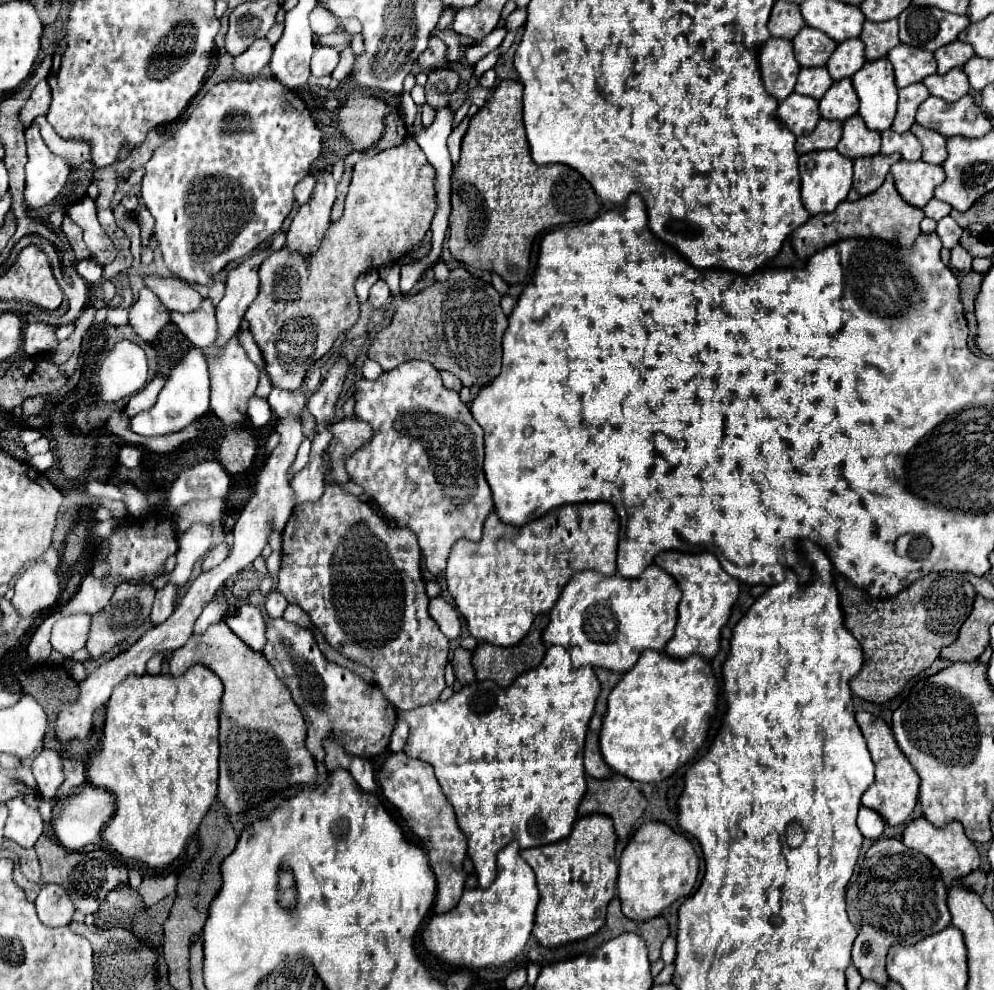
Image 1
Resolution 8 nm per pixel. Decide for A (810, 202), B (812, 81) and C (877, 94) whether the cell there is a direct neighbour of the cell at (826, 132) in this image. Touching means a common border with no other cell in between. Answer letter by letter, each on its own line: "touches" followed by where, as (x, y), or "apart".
A: touches (817, 150)
B: apart
C: apart

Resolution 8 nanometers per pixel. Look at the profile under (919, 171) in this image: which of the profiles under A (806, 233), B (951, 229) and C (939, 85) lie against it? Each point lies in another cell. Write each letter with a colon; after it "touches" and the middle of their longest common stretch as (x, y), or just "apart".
A: touches (901, 195)
B: apart
C: apart

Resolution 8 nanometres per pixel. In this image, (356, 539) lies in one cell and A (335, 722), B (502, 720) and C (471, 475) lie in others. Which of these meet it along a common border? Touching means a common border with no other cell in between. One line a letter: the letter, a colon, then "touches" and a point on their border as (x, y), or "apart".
A: touches (386, 697)
B: touches (419, 705)
C: touches (401, 527)

